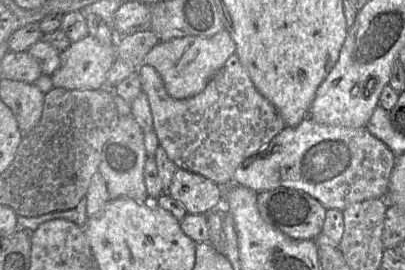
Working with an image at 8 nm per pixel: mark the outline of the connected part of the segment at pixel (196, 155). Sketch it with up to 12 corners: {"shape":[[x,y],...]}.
{"shape":[[235,53],[201,93],[137,72],[178,168],[220,186],[286,127]]}

